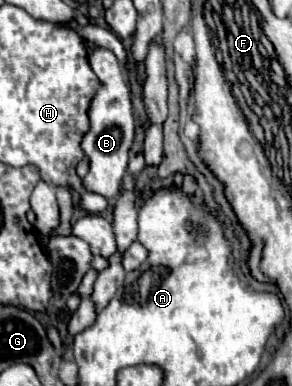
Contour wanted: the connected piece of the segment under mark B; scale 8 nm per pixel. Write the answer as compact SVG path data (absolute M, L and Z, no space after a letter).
M97 47L90 56L90 64L92 70L96 72L96 78L100 80L100 92L96 92L96 96L92 98L92 104L88 108L90 130L84 134L84 140L80 142L90 162L90 170L83 178L83 185L86 190L96 192L106 200L112 200L120 192L120 182L126 174L126 164L128 164L128 152L134 140L130 88L116 56L110 50Z

